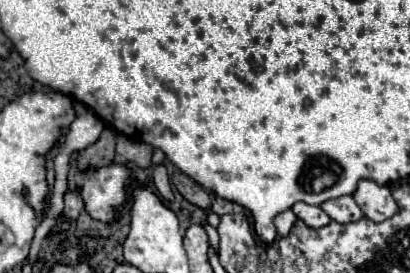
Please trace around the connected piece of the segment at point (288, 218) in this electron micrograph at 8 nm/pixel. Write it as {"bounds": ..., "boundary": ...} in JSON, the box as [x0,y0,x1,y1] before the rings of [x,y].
{"bounds":[275,210,297,236],"boundary":[[[285,210],[279,216],[275,216],[275,226],[277,226],[279,236],[287,236],[289,230],[291,230],[291,226],[295,224],[295,220],[297,220],[297,216],[291,210]]]}

